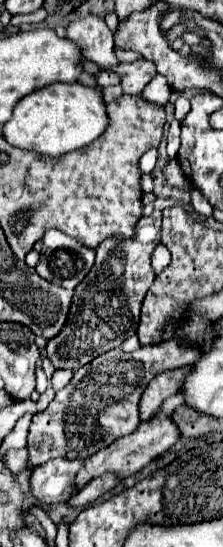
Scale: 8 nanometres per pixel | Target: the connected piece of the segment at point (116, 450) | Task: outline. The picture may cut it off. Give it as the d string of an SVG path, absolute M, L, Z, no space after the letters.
M160 414L160 416L156 416L156 418L148 420L148 422L142 422L132 436L120 438L116 444L110 444L108 448L102 448L100 452L92 454L84 462L84 466L76 474L74 492L82 490L90 480L102 476L104 472L112 472L118 478L126 478L126 476L132 476L136 472L140 472L150 460L154 460L156 456L160 456L162 452L166 452L178 438L180 438L180 432L176 432L176 424L172 424L172 420L168 420L168 416L164 416L164 414Z

